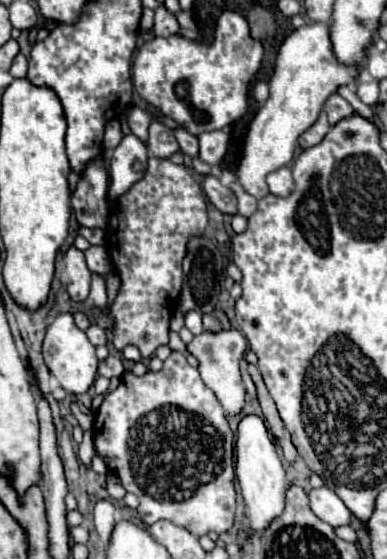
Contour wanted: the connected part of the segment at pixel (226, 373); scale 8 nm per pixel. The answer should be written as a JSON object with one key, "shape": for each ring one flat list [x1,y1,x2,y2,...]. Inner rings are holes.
{"shape":[[228,329,228,331,220,331,220,333,210,333,210,331,204,331,200,335,196,335,192,339,192,343,188,345,188,351,200,361,200,377,202,381,216,393,218,401,222,403,222,407,230,413,230,415,236,415,240,413,242,405,244,405,244,395,246,395,246,389,244,389,244,383,242,381,240,373,240,359,244,357,248,345,246,345,246,339,242,337,240,331,236,329]]}

